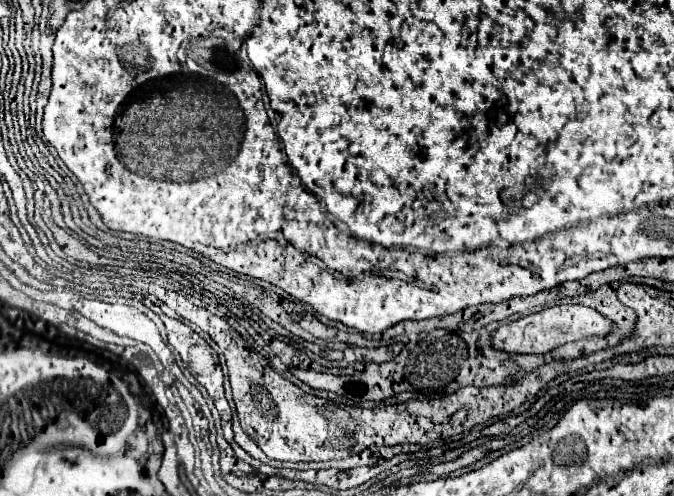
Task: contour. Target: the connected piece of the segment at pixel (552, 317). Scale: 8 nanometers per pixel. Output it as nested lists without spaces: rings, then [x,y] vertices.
[[[556,305],[540,313],[512,321],[508,325],[502,325],[498,331],[494,331],[492,345],[508,353],[550,353],[552,349],[564,343],[588,337],[606,337],[610,333],[612,333],[612,321],[600,315],[596,309],[584,305]]]

